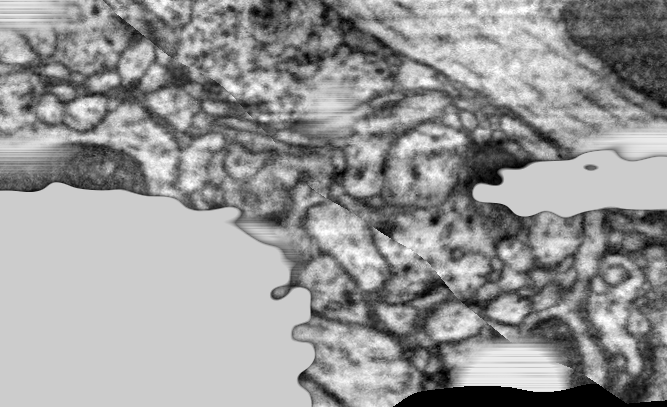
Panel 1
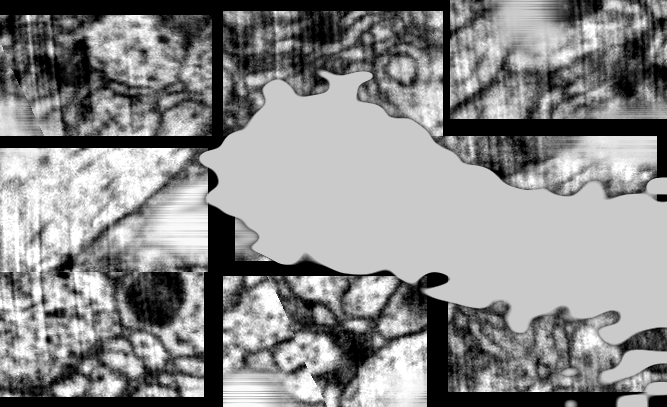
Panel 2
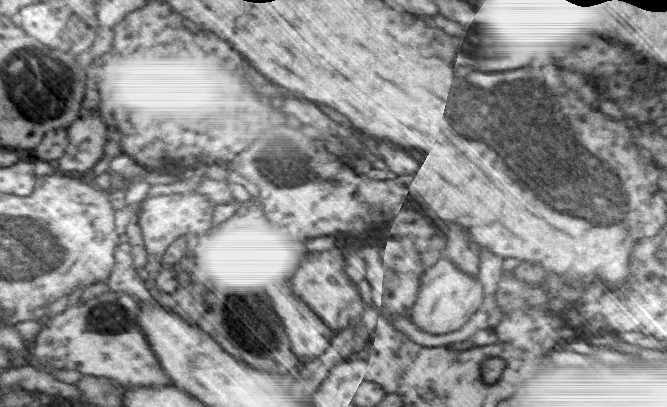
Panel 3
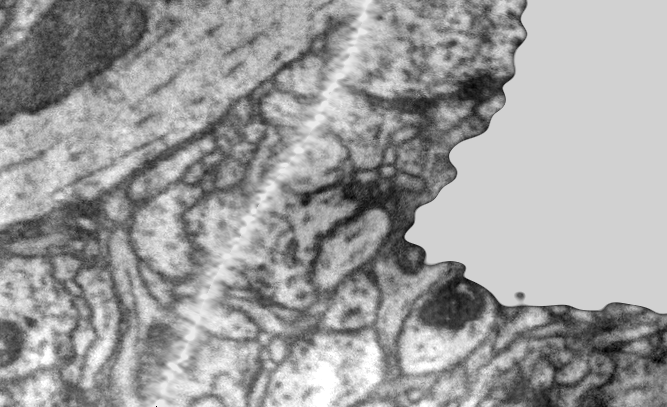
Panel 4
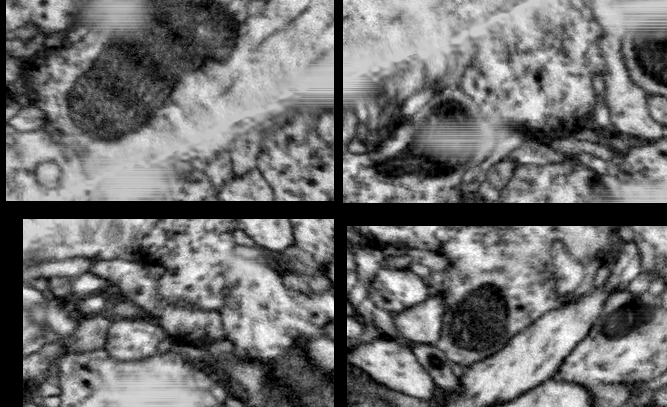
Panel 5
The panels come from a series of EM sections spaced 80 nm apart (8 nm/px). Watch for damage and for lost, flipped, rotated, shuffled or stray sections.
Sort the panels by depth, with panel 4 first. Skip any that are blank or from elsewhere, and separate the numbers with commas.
4, 1, 2, 3, 5

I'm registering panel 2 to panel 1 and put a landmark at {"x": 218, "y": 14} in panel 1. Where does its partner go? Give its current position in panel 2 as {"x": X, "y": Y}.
{"x": 76, "y": 274}

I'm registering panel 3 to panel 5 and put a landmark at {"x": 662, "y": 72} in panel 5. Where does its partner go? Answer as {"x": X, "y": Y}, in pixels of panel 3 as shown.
{"x": 49, "y": 112}

